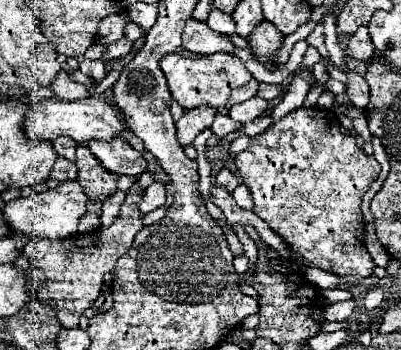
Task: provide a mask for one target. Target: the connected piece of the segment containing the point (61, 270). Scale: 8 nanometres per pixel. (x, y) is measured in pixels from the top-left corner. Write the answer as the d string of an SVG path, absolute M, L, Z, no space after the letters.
M134 183L126 201L122 203L122 211L118 219L108 229L100 227L92 233L74 235L72 239L66 239L66 241L38 239L26 245L24 255L28 259L34 259L34 265L42 269L48 277L46 285L42 285L42 289L38 289L36 295L56 311L56 319L60 321L62 327L66 329L78 327L82 313L90 309L92 303L98 299L104 285L104 275L116 267L116 261L122 257L122 253L126 253L126 249L130 249L134 235L142 229L144 215L138 213L138 201L142 199L140 195L142 195L142 189L138 183Z

